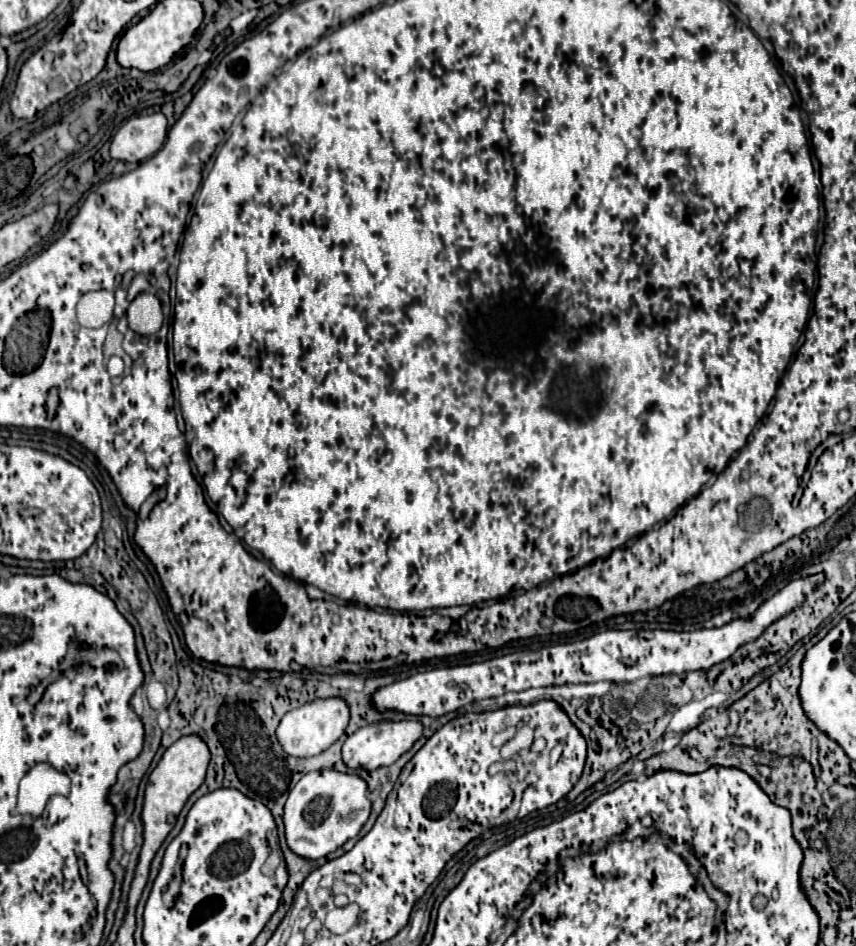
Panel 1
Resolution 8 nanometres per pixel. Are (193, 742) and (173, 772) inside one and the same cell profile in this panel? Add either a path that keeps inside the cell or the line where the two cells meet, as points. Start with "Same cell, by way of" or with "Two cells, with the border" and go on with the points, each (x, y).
Same cell, by way of (182, 755)

